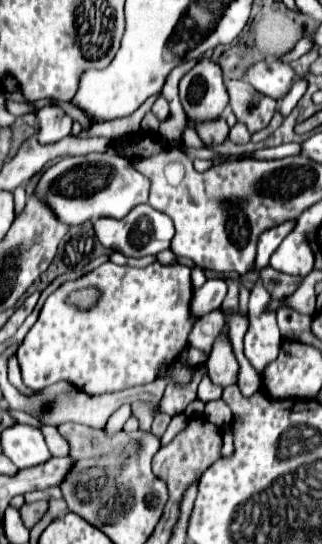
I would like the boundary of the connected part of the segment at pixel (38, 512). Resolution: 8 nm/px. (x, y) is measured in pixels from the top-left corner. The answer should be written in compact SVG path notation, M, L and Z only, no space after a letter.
M36 500L36 502L32 502L32 504L24 502L22 508L20 508L20 518L22 518L24 526L26 526L26 528L32 528L32 526L44 516L46 508L48 508L48 504L46 504L44 500Z

